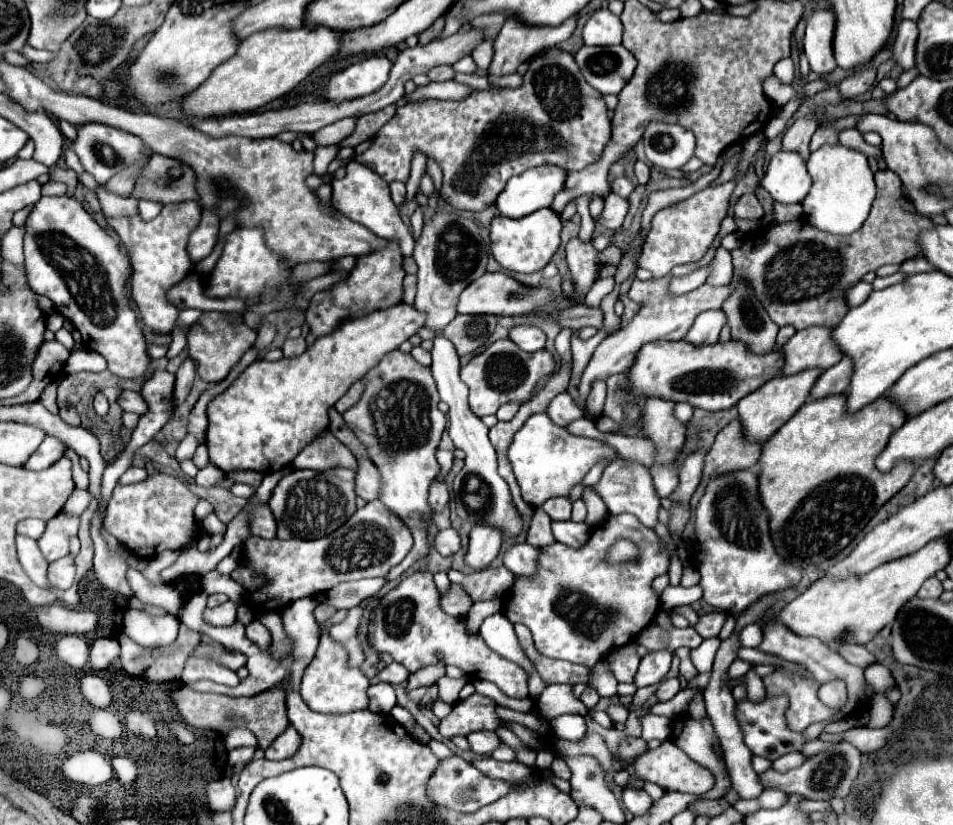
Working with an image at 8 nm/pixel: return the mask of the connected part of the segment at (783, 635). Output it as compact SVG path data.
M771 623L771 625L767 625L765 631L763 631L763 643L759 645L759 651L773 653L773 655L777 655L777 657L781 657L781 659L785 659L785 661L793 661L793 663L803 665L803 667L813 675L813 679L819 681L819 683L829 683L829 681L833 681L833 679L841 679L841 681L847 683L848 701L846 705L841 711L837 711L837 715L835 715L833 719L814 723L807 727L803 733L807 741L818 738L827 724L847 717L847 715L853 713L857 707L863 707L863 705L867 703L867 693L865 693L867 681L865 681L865 677L863 677L863 669L861 669L861 667L853 667L851 663L845 663L845 659L843 659L839 653L835 653L835 651L831 651L829 647L825 647L819 639L809 639L809 637L791 635L787 627L777 625L777 623Z

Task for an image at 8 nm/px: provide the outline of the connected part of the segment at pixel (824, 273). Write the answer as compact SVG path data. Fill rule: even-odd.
M877 171L875 181L877 197L867 221L859 231L851 235L829 235L807 221L793 221L763 229L765 235L747 235L751 239L745 239L739 249L731 251L735 257L733 283L737 277L741 277L741 273L745 273L749 285L755 289L757 299L761 299L771 319L779 327L837 327L849 309L843 301L845 291L859 283L869 271L877 271L889 263L901 265L903 261L915 257L919 253L919 233L933 227L931 219L901 209L899 199L903 197L903 187L893 171Z

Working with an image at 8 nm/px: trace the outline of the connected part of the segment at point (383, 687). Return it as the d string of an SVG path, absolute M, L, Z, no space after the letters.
M391 683L371 685L367 695L369 695L369 709L373 713L389 713L395 705L395 689Z

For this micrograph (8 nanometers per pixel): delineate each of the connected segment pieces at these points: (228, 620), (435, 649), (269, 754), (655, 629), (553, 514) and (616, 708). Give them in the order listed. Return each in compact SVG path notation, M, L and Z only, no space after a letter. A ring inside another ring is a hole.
M231 601L219 605L219 607L213 607L213 609L205 609L203 611L203 619L205 623L209 625L215 625L215 627L227 627L227 625L233 625L235 623L235 611L237 611L237 605L233 605Z
M413 573L381 599L379 607L373 611L369 641L379 653L389 653L397 663L407 667L409 673L437 664L437 653L441 653L440 662L446 666L459 667L471 677L477 675L477 679L495 683L507 697L525 699L529 695L525 671L521 671L521 667L497 657L479 633L469 633L465 617L451 617L441 611L439 591L431 573Z
M293 725L287 727L285 733L281 733L273 745L269 745L265 749L265 759L287 759L293 757L299 749L301 741L299 741L299 733L293 729Z
M649 625L649 627L645 627L645 631L641 631L637 641L639 641L639 645L647 647L649 651L667 649L667 651L675 653L679 647L695 649L695 647L701 645L703 639L697 635L697 631L693 631L693 627L661 629L659 625Z
M553 497L543 505L543 511L553 521L567 521L571 519L571 501L567 497Z
M613 703L613 705L607 707L607 715L609 715L613 721L625 723L625 721L627 721L627 707L623 707L621 703Z

